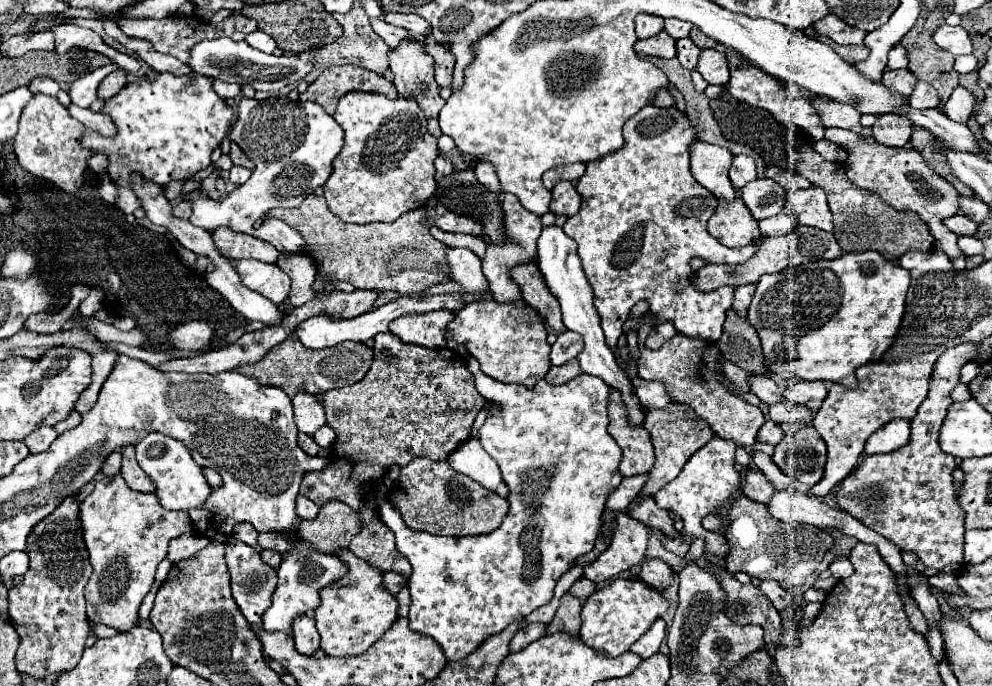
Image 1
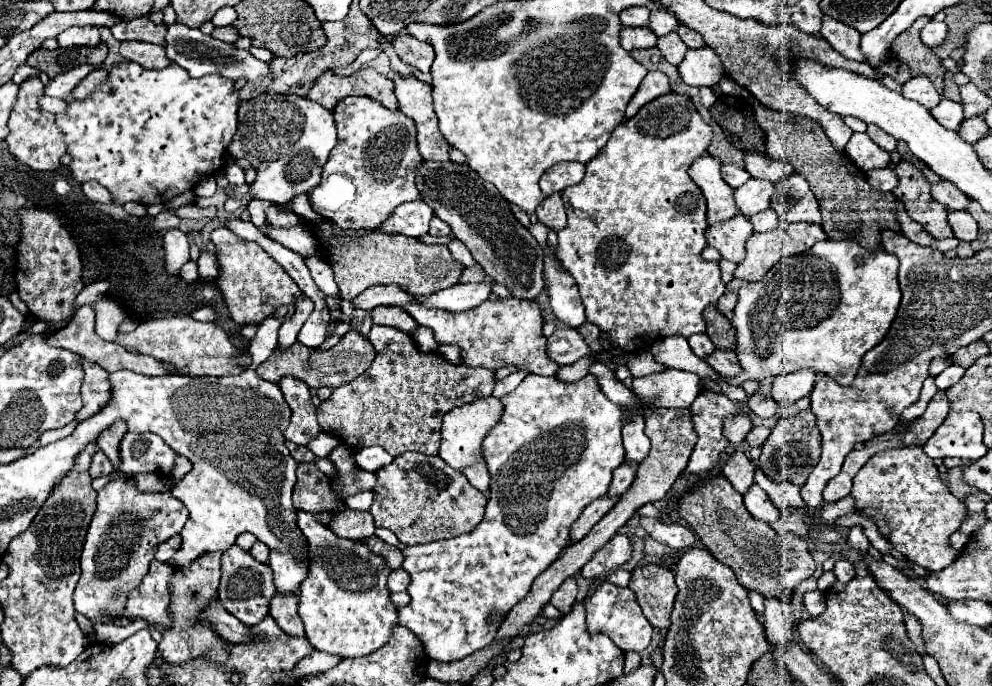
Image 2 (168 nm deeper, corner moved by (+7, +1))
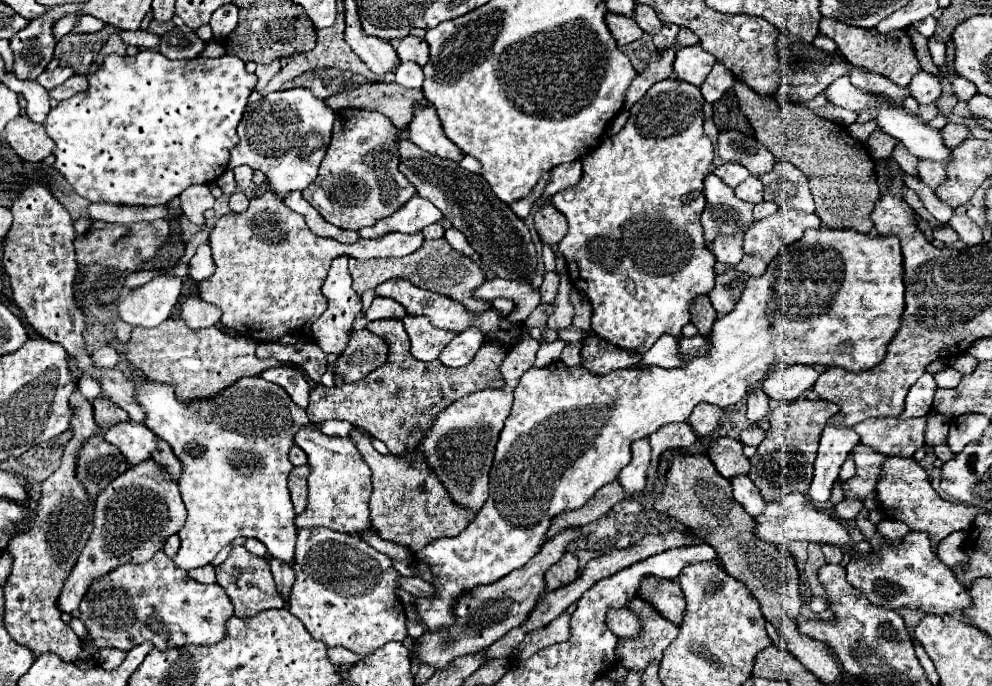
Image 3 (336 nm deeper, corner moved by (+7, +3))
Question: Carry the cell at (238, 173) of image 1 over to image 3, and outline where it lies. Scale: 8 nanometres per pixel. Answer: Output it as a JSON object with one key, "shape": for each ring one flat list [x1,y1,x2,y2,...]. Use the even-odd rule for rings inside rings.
{"shape":[[236,166,236,168,234,168,234,174,236,174,236,184,238,184,238,188,246,190,246,188,252,186,252,174,254,174,254,170,252,170,250,166]]}

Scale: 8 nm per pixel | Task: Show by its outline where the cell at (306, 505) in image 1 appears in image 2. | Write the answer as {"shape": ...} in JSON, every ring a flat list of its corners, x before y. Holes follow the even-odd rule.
{"shape":[[298,510,298,528,308,538,310,572,300,586,298,614,306,628,306,638,316,650,340,658,368,656,384,646,398,624,398,610,390,602,386,578,392,572,386,562,368,550,366,544,338,538,314,514]]}

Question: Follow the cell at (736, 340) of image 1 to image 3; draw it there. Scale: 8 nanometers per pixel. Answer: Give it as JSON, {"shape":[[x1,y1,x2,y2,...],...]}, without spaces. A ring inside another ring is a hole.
{"shape":[[696,296,690,304,690,322,698,328,698,332,702,336,708,336,714,320,716,320,716,312,714,312,708,296]]}

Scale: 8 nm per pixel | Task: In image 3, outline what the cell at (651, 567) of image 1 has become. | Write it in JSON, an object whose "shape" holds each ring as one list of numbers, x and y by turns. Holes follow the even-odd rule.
{"shape":[[648,576,644,578,638,594,650,600,650,604,660,614,664,614,670,622,674,622,676,626,682,624,686,612,686,600,676,580,662,580,655,576]]}

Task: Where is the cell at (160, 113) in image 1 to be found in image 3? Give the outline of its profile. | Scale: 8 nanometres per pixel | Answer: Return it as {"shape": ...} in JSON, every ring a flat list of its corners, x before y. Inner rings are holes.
{"shape":[[140,50,136,56,108,54,96,72,88,74,88,88,58,102,46,120,46,134,54,140,54,168,68,180,76,194,90,202,128,206,160,206,180,196,188,186,208,184,228,170,230,148,238,144,236,128,246,100,258,78,246,72,238,56,170,60,156,50]]}

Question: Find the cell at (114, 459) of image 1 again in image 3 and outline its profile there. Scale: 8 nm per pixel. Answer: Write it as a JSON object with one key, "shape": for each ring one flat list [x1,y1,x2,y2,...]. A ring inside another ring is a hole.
{"shape":[[98,434,82,444,76,458,76,478,84,484,90,500,96,500,96,496,128,468,130,464,124,454]]}

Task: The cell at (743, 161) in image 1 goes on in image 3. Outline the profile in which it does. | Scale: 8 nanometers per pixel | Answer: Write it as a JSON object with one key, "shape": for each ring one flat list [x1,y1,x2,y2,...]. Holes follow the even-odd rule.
{"shape":[[726,162,726,164,718,166,714,170,714,174,720,180,724,180,724,184,728,184,730,188,736,188,740,182,744,182,750,176,750,172,742,164,732,164,732,162]]}

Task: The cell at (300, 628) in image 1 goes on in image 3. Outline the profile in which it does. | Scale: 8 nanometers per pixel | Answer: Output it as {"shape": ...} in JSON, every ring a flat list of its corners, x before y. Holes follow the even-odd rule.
{"shape":[[270,556,270,560,268,560,268,564,270,564,270,570,272,570,274,582,276,582,282,598,286,600,286,598,288,598,288,592,290,592,290,588,292,588,292,584,294,584,294,570,292,570,290,564,286,564,286,562,282,562,282,560,276,560,276,558,272,558,272,556]]}

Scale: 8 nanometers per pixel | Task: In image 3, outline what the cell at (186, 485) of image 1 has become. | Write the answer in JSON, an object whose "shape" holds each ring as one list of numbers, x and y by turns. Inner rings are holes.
{"shape":[[118,422,112,424,106,432,100,430,100,436,106,438,110,444,118,446,130,466,136,466,140,464,140,460,152,456,152,448,156,448,156,436,144,424]]}

